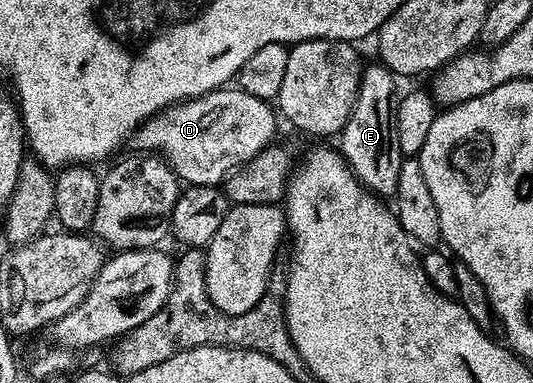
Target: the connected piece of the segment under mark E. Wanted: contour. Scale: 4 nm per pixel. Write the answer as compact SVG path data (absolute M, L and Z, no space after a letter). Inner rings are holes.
M367 65L362 72L362 84L358 88L358 99L352 108L346 127L340 132L342 146L340 153L364 180L374 194L383 199L393 199L398 190L398 169L402 166L404 155L397 142L395 122L396 95L394 96L396 75L384 65Z

